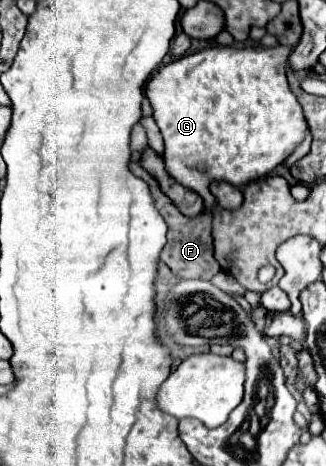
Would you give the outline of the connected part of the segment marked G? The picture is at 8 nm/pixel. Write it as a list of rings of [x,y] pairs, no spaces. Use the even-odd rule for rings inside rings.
[[[277,45],[277,47],[245,47],[245,49],[237,49],[237,47],[209,47],[209,49],[203,49],[199,53],[193,53],[193,55],[185,55],[177,61],[171,61],[167,65],[161,65],[155,75],[149,79],[147,87],[145,87],[145,95],[153,107],[153,117],[161,129],[161,135],[163,135],[163,141],[165,141],[165,155],[163,155],[163,161],[165,161],[165,167],[167,171],[185,187],[193,189],[195,193],[199,193],[205,201],[205,207],[209,209],[209,213],[213,213],[213,207],[215,207],[215,197],[209,193],[209,183],[211,181],[227,181],[231,185],[237,185],[237,187],[243,187],[245,181],[255,181],[259,177],[265,177],[269,175],[271,171],[275,171],[275,167],[279,167],[297,147],[299,143],[305,139],[307,135],[307,121],[305,121],[305,115],[303,115],[303,109],[297,101],[297,97],[293,95],[287,79],[285,79],[285,63],[287,63],[287,57],[289,57],[289,47],[283,47],[283,45]]]

